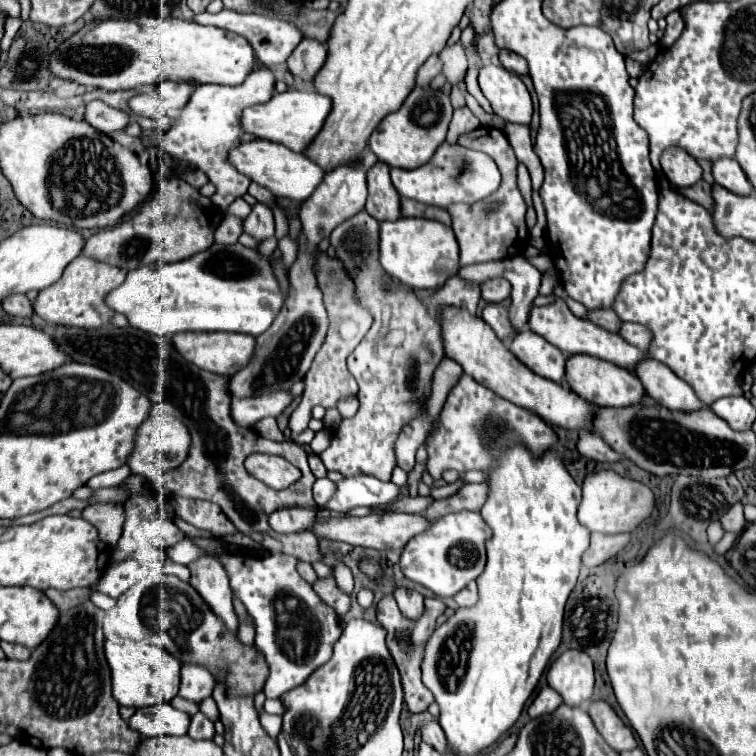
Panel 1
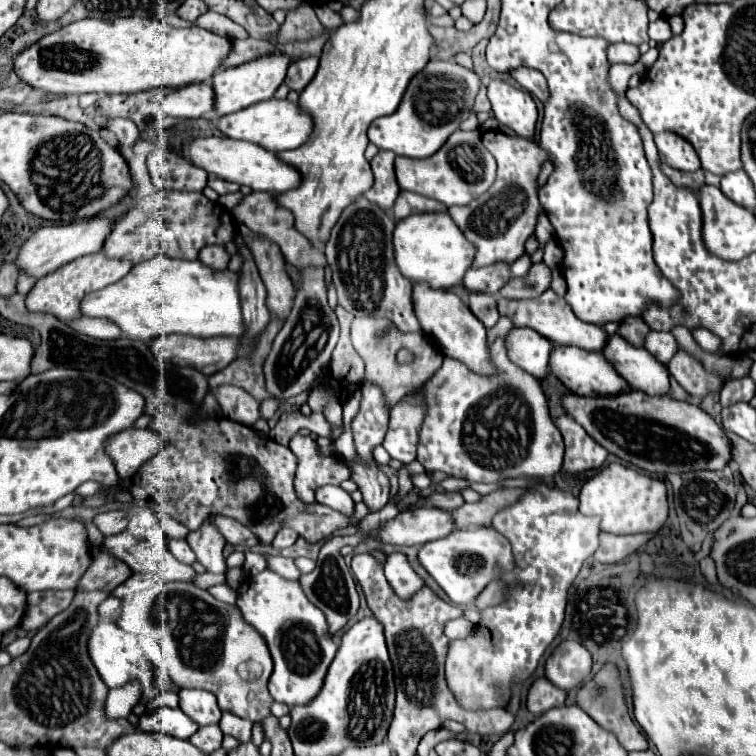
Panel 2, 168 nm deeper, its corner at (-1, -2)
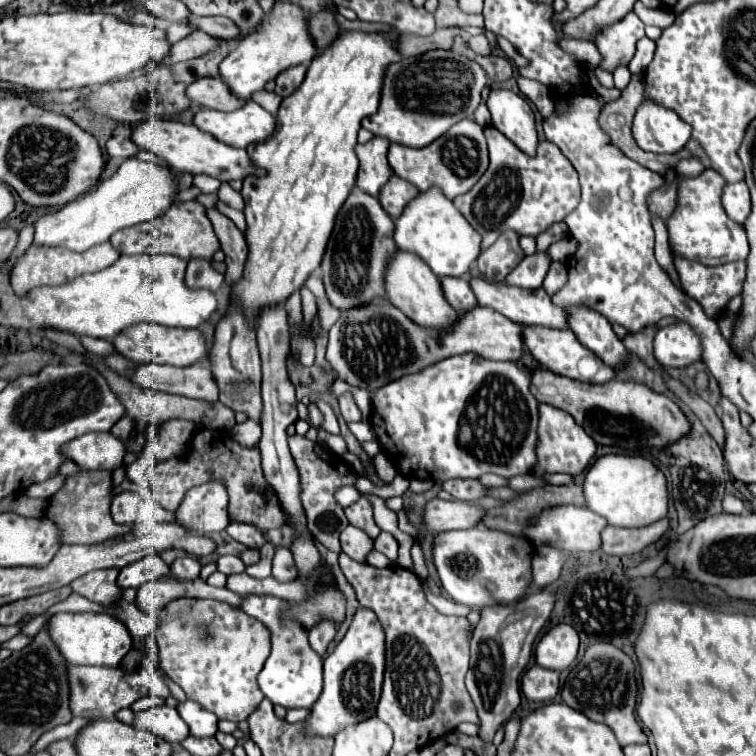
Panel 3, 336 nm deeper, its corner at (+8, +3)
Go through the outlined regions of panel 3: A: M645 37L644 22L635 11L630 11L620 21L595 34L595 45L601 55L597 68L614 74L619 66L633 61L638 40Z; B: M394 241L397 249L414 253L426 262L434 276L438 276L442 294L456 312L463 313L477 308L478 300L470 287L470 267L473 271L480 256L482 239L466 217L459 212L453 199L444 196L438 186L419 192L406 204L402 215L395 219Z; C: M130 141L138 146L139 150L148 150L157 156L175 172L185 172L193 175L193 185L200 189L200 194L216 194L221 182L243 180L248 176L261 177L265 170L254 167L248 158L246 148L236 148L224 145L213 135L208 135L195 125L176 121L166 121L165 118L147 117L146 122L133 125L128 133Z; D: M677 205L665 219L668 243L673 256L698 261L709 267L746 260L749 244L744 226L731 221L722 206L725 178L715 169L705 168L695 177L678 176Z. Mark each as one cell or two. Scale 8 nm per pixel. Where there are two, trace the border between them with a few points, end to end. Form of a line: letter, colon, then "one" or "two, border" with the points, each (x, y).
A: one
B: two, border (467, 276), (442, 276), (439, 278)
C: two, border (193, 176), (202, 173), (214, 176), (221, 181)
D: one

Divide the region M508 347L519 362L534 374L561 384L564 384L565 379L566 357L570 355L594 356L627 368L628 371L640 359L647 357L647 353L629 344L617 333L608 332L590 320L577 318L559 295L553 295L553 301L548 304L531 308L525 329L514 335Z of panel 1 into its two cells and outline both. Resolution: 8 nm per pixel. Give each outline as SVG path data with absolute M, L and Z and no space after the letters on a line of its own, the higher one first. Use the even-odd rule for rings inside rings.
M553 295L553 301L548 304L532 307L526 325L530 330L542 336L547 342L560 349L565 357L570 355L590 355L595 358L617 364L618 367L631 371L640 359L647 357L647 353L626 342L617 333L608 332L598 324L587 319L577 318L568 309L567 302L559 295Z
M525 327L508 344L509 351L534 374L564 384L565 354L542 336Z

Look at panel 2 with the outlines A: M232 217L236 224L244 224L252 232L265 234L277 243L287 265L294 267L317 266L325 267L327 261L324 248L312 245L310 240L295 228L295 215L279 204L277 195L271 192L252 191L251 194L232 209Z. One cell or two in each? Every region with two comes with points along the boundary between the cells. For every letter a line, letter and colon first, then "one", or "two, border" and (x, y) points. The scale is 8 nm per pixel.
A: one

